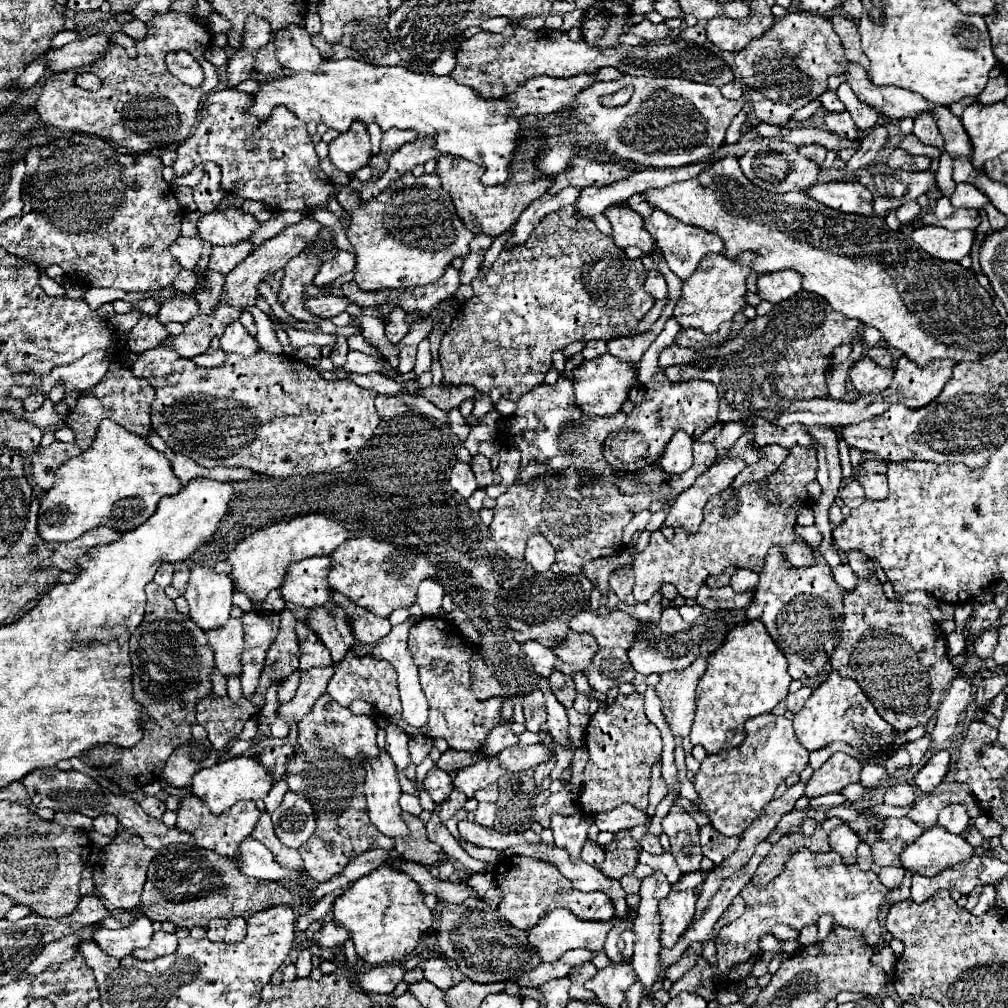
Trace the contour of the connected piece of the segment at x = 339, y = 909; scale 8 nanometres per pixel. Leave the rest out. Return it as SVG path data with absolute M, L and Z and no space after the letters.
M394 867L376 869L370 875L356 881L342 897L338 897L334 901L332 911L334 911L334 921L338 925L344 925L346 931L352 935L358 957L370 965L402 961L408 953L412 953L416 949L420 937L432 929L432 911L424 905L424 895L420 893L420 885L416 881L412 881L410 875L406 875L404 871L394 869Z

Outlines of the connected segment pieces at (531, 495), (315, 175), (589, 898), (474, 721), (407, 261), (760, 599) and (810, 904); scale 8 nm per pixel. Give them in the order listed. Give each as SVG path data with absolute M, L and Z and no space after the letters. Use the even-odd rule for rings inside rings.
M558 379L556 385L542 383L536 389L522 395L518 401L516 413L500 419L498 439L500 439L500 445L514 447L520 451L520 455L522 455L520 465L526 465L528 461L542 461L546 465L546 469L544 469L544 473L538 473L536 479L532 477L532 481L528 481L524 485L518 479L518 483L514 483L514 487L510 487L504 495L500 495L496 499L494 521L490 525L490 535L496 541L496 545L514 557L520 557L520 555L524 557L526 539L534 533L540 533L552 543L552 547L556 549L556 565L562 569L562 573L568 573L568 575L578 575L582 561L606 557L606 555L612 555L616 549L620 549L624 525L638 511L648 509L648 505L652 503L652 497L648 497L646 493L636 493L636 495L620 493L616 481L620 477L652 477L652 473L656 473L658 475L656 485L658 485L660 473L662 473L662 469L656 463L646 465L644 471L636 471L636 473L618 471L618 469L612 469L612 465L606 465L604 455L602 455L604 441L612 431L618 429L618 425L624 425L624 421L626 421L626 413L622 413L622 411L616 415L610 415L610 417L588 417L588 413L580 413L580 409L576 409L576 405L572 405L572 381L570 379ZM584 473L588 473L596 481L604 481L604 483L588 485L582 481Z
M236 89L210 93L202 105L196 129L178 147L175 175L182 176L194 165L212 161L222 169L222 189L226 193L262 201L272 211L298 211L304 217L328 207L336 187L320 169L306 123L284 107L276 107L268 121L258 121L250 115L250 105L252 97Z
M512 855L512 857L506 857L496 869L496 881L498 881L500 889L502 889L502 877L504 877L506 885L504 885L504 899L498 905L498 911L516 929L532 929L538 923L538 917L546 909L558 909L558 907L566 907L572 913L576 913L578 917L590 919L590 921L608 921L614 917L614 905L608 895L582 893L582 891L574 889L570 885L570 881L566 877L562 877L560 871L552 863L538 861L532 857ZM538 907L542 907L540 913L538 913Z
M420 619L412 625L408 635L409 650L414 665L420 673L420 685L428 699L430 715L428 723L420 729L426 737L442 737L448 741L450 749L456 751L480 751L486 735L492 727L500 723L500 705L502 699L494 697L488 701L478 701L470 689L470 657L472 653L480 653L480 649L470 647L456 629L450 629L450 621L446 619Z
M404 173L400 181L392 181L388 189L372 201L364 201L364 205L360 205L358 189L352 187L342 187L336 199L342 209L352 213L348 239L358 259L354 281L364 291L428 285L444 275L452 259L470 253L468 245L474 235L456 215L452 197L442 189L436 173L424 173L420 177Z
M780 549L768 551L764 571L760 573L760 583L746 611L748 621L760 619L766 625L766 631L788 659L790 677L802 683L820 677L826 663L830 661L830 653L840 641L842 625L844 589L834 581L832 571L818 549L812 551L814 563L808 567L788 565Z
M800 849L792 853L782 873L766 887L756 887L754 883L748 883L740 891L746 903L746 911L740 919L728 923L716 935L714 943L718 949L718 965L714 967L704 957L698 957L696 967L672 985L670 997L676 997L682 991L694 993L696 987L708 979L714 983L742 981L746 975L750 975L750 969L760 957L760 935L770 933L770 929L778 923L790 925L792 929L800 931L804 925L818 921L820 915L832 913L838 925L862 931L868 945L876 947L884 935L878 923L878 907L884 901L886 893L888 889L878 881L878 875L874 871L862 871L858 865L844 865L840 855L834 851L812 853L808 849Z

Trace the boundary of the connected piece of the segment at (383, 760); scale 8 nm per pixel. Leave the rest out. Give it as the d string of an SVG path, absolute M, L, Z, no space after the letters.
M380 751L376 759L364 761L364 797L368 803L370 821L388 837L408 835L408 827L400 817L398 799L402 795L394 761L386 751Z

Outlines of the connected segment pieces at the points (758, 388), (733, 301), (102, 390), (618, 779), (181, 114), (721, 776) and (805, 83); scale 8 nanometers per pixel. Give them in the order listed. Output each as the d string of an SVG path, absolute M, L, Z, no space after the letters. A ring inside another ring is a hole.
M800 291L796 295L792 295L790 299L774 305L764 317L756 317L752 321L748 321L748 325L744 325L744 331L740 331L734 339L730 339L728 343L722 345L716 361L712 363L710 369L706 371L700 371L700 369L692 369L692 367L668 367L666 369L666 375L672 379L672 381L678 381L678 379L706 379L710 383L714 383L718 387L718 395L720 395L720 409L718 409L718 423L730 423L730 421L740 421L744 417L762 417L766 421L774 421L782 411L786 411L796 399L814 399L814 397L826 397L828 395L828 389L826 389L826 373L830 369L830 363L832 363L832 349L842 345L842 343L852 343L852 333L854 329L858 329L860 321L856 319L850 319L850 317L844 317L842 313L836 313L828 301L824 301L824 297L818 297L814 293L808 293L808 291Z
M716 253L704 257L692 277L682 285L682 295L674 307L674 319L684 329L700 329L706 335L716 333L722 321L732 319L732 315L746 307L746 277L752 271L750 265L754 259L754 253L744 253L736 261L730 261L728 257Z
M114 361L110 365L110 371L106 373L106 377L96 387L92 387L90 393L86 393L78 399L76 409L66 417L66 425L70 425L74 429L76 443L80 445L82 451L86 451L92 445L102 419L116 421L124 429L130 429L130 433L146 437L152 429L150 427L150 405L152 405L152 401L154 401L152 385L144 379L136 379L128 367L122 367L120 363Z
M618 695L614 703L604 703L592 715L586 727L588 765L584 769L584 789L580 793L580 807L588 815L606 813L622 803L630 803L640 811L648 807L650 769L660 761L662 737L654 723L644 715L644 695Z
M168 11L148 23L148 37L144 41L136 41L138 57L132 59L124 47L112 45L102 59L88 65L88 73L102 77L102 87L98 91L84 91L70 83L70 77L84 73L84 67L64 71L44 83L36 111L42 121L54 129L98 135L136 153L178 145L196 125L196 115L204 95L218 85L216 67L204 59L210 43L212 37L206 25L186 13ZM170 51L188 51L198 61L198 65L204 69L202 87L184 85L180 79L168 73L164 57Z
M764 713L746 721L746 737L736 749L724 749L716 755L706 755L694 775L698 801L694 807L706 813L712 827L726 837L742 835L744 829L758 817L760 809L774 799L780 781L790 773L800 773L808 765L808 751L798 743L792 721Z
M788 13L786 17L776 19L774 27L764 33L764 37L738 51L734 61L736 81L744 83L756 117L762 123L784 125L796 109L818 99L828 89L828 77L844 73L844 63L848 59L828 17Z

